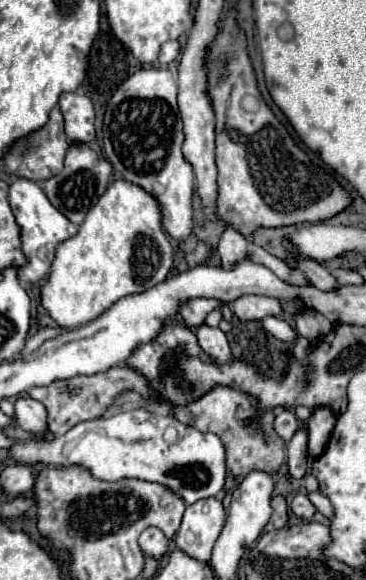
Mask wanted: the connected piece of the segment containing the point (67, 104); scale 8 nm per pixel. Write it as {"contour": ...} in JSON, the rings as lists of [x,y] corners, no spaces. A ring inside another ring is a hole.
{"contour":[[[62,93],[58,105],[64,115],[64,131],[68,139],[74,143],[90,143],[96,137],[90,97],[82,93]]]}

